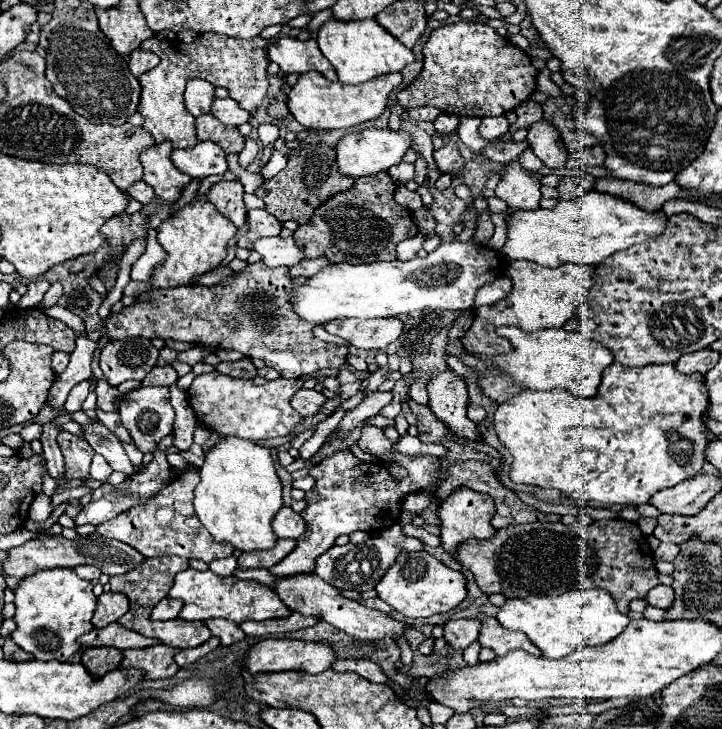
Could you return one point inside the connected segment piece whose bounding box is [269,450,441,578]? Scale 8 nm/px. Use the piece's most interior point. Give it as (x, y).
(349, 494)

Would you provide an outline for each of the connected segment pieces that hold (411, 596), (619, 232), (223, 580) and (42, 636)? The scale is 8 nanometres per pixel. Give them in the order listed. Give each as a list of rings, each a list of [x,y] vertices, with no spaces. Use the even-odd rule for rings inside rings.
[[[401,550],[395,564],[387,568],[385,576],[379,580],[375,590],[381,600],[385,600],[389,606],[393,606],[395,610],[399,610],[401,614],[405,614],[409,618],[449,612],[451,608],[461,604],[467,596],[465,576],[461,572],[445,566],[443,562],[435,560],[425,550],[421,550],[421,552]]]
[[[591,190],[583,198],[557,202],[551,210],[537,208],[509,214],[507,242],[501,248],[501,254],[505,260],[529,260],[547,268],[557,268],[567,262],[597,266],[607,256],[661,234],[665,220],[663,212],[645,212],[627,200]]]
[[[183,570],[175,576],[175,584],[167,594],[169,598],[183,600],[183,610],[179,618],[183,620],[207,620],[207,618],[227,618],[235,624],[245,620],[269,620],[269,618],[287,618],[291,614],[285,604],[281,604],[279,596],[259,584],[257,580],[239,580],[235,576],[217,576],[211,570],[197,572],[197,570]]]
[[[53,568],[37,570],[31,576],[25,576],[17,588],[13,588],[17,606],[15,624],[17,630],[11,634],[17,646],[25,652],[31,652],[37,660],[59,660],[67,662],[75,652],[81,650],[77,638],[93,630],[91,618],[97,608],[97,596],[93,594],[93,584],[79,578],[73,568]]]

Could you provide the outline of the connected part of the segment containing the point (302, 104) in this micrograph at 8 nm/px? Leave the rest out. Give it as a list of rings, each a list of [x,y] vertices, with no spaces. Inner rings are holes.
[[[311,70],[311,72],[299,74],[299,80],[289,92],[287,108],[293,114],[293,118],[305,128],[325,128],[325,130],[351,128],[361,122],[379,118],[387,108],[387,98],[391,90],[395,90],[399,84],[401,84],[401,72],[383,74],[383,76],[371,78],[369,82],[349,86],[343,82],[329,82],[323,74],[319,74],[317,70]]]

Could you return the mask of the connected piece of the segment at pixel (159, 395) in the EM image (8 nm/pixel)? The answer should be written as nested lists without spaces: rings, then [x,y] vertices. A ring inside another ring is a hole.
[[[165,386],[139,388],[139,390],[125,394],[119,402],[119,414],[121,414],[121,422],[127,428],[131,440],[135,442],[135,446],[143,454],[153,452],[153,448],[157,448],[161,438],[165,438],[167,434],[173,432],[175,412],[173,412],[173,406],[169,402],[169,388],[165,388]]]

